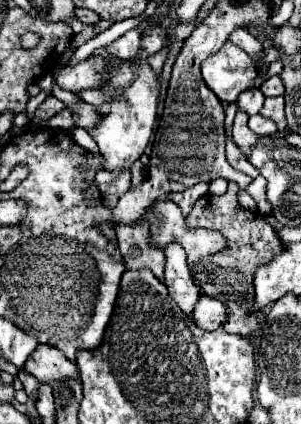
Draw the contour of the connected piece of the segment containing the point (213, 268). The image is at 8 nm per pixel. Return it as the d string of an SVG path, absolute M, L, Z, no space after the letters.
M232 183L222 197L206 195L206 197L198 199L194 203L192 213L186 217L186 223L188 223L190 229L196 229L196 227L216 229L228 239L228 249L224 253L206 257L196 265L194 281L200 287L202 293L212 293L216 299L220 299L226 305L228 317L226 317L226 323L222 327L228 333L236 333L236 335L242 335L250 341L256 341L258 331L262 329L264 313L252 311L252 305L254 305L254 271L260 265L272 261L276 255L280 255L284 247L282 247L276 231L266 223L266 219L260 213L246 211L238 205L236 193L238 193L238 185Z

